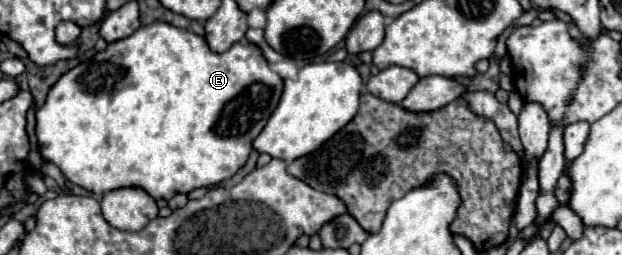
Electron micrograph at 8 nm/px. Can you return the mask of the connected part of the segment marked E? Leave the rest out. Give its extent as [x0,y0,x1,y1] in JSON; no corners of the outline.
[37,21,283,199]

